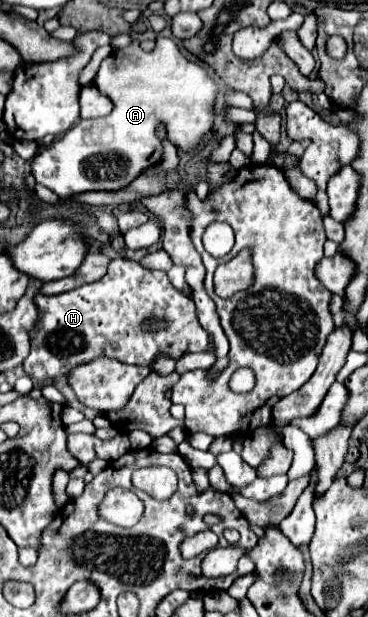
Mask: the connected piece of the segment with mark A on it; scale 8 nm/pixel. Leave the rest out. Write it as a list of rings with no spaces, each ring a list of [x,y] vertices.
[[[157,35],[155,49],[143,51],[139,47],[139,41],[133,41],[129,47],[115,51],[109,55],[95,77],[95,87],[107,95],[113,101],[113,111],[107,117],[101,119],[81,119],[71,131],[67,131],[61,139],[57,139],[53,145],[43,147],[33,163],[31,173],[35,177],[35,183],[45,185],[53,193],[57,193],[61,199],[67,199],[75,193],[83,191],[117,191],[129,185],[139,173],[143,173],[147,167],[153,167],[161,159],[161,141],[155,137],[157,123],[167,125],[167,137],[169,141],[179,149],[193,149],[205,133],[211,131],[213,123],[213,101],[217,95],[217,83],[207,75],[205,67],[199,63],[191,63],[183,57],[177,43],[169,37]]]

